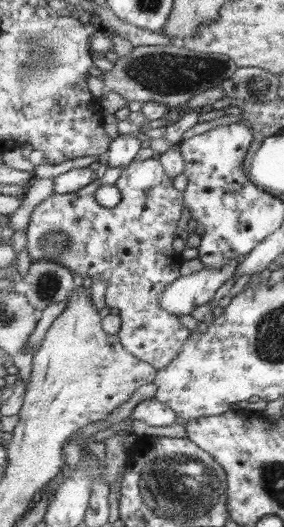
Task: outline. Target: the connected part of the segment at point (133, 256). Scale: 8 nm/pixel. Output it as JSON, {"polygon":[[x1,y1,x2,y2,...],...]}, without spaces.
{"polygon":[[149,158,142,162,132,162,128,166,124,167,120,178,116,181,116,188,121,192,121,201,116,208,104,208,100,204,95,202,95,192,102,185,101,179,94,178,94,180,87,184,84,188,72,192,70,194,54,194,43,200,36,208,34,212,30,215,29,225,27,226,27,243,29,257,32,260,38,260,39,258,45,258,45,260,51,260,60,266,65,266,70,272,76,272,80,276,84,277,86,275,90,276,92,282,96,282,99,278,104,278,108,281,108,286,106,288,104,300,106,301,108,308,118,308,121,319,121,328,117,333,120,343,124,344,126,351,129,351,130,354,137,356,137,359,141,359,142,362,149,363,152,367,156,367,157,371,160,371,162,368,169,366,170,363,174,361,180,355,185,347,186,342,190,338,190,330,185,328,180,324,180,320,177,315,169,314,169,311,166,311,161,306,161,294,164,292,164,289,168,288,169,285,172,285,175,281,180,278,180,264,182,264,182,258,178,254,176,248,172,248,172,242,174,236,176,236,176,224,180,220,180,214,184,210,184,201,185,197,183,194,180,194,174,186,172,186,172,178,168,176,166,178,166,172,162,168,162,164,154,158]]}

